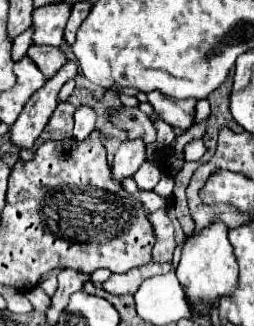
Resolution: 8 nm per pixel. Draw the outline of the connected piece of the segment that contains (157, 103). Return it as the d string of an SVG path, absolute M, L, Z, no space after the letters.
M154 90L148 94L148 102L156 110L156 114L160 114L160 118L170 126L178 126L182 130L188 130L192 126L196 100L172 100Z

